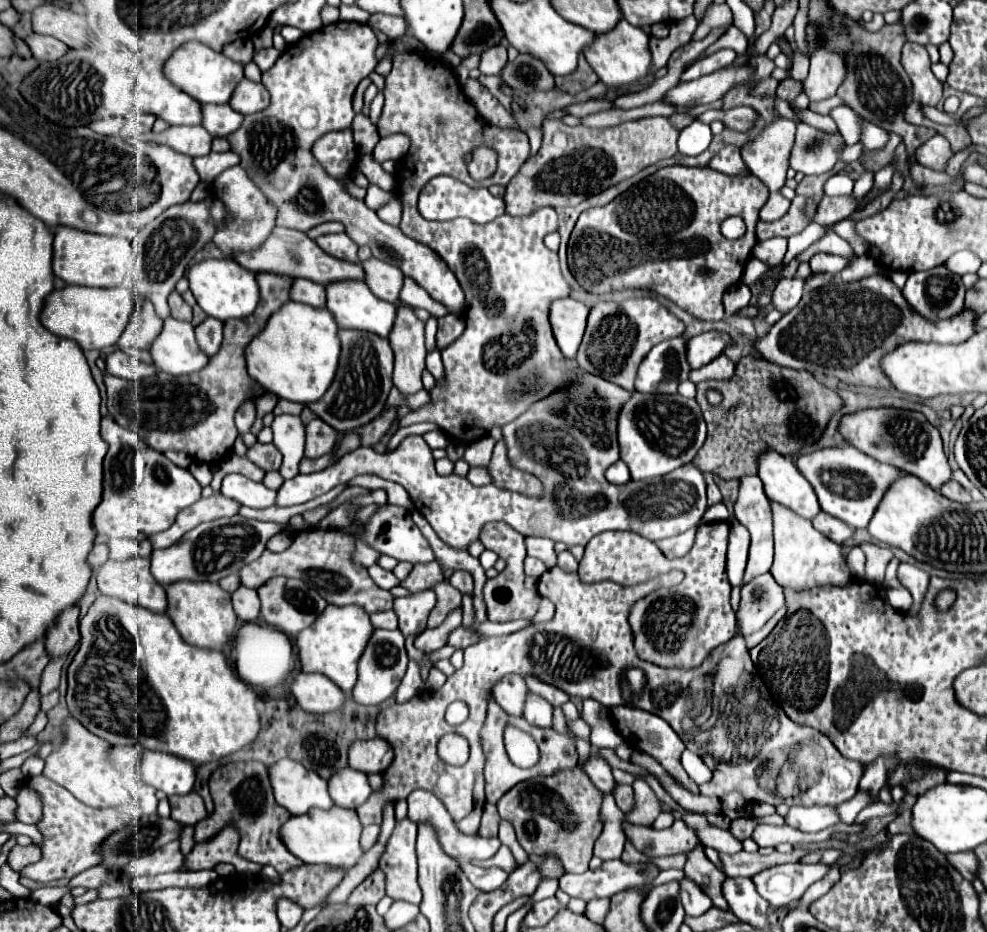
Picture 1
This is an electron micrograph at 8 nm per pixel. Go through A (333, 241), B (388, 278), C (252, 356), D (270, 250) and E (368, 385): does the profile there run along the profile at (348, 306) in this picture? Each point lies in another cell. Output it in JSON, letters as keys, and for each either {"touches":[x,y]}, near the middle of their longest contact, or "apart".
{"A":"apart","B":{"touches":[378,296]},"C":{"touches":[333,317]},"D":{"touches":[345,280]},"E":{"touches":[364,330]}}

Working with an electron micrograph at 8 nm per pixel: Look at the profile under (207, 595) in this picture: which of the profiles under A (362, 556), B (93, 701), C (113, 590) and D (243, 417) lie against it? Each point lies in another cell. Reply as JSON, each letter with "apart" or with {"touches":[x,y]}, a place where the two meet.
{"A":"apart","B":{"touches":[182,636]},"C":{"touches":[166,599]},"D":"apart"}

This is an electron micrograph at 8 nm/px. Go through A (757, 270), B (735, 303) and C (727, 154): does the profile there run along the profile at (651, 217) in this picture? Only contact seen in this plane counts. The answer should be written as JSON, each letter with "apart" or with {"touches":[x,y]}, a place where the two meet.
{"A":{"touches":[744,266]},"B":{"touches":[723,296]},"C":{"touches":[727,173]}}

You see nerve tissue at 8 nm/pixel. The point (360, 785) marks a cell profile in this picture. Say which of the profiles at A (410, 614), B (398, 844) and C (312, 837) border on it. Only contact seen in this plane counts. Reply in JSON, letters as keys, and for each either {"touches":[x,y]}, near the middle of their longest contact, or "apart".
{"A":"apart","B":"apart","C":{"touches":[345,807]}}

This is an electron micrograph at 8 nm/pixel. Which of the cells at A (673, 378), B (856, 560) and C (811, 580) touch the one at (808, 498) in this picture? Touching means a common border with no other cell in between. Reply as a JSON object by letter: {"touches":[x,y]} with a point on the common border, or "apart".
{"A":"apart","B":"apart","C":{"touches":[791,510]}}

